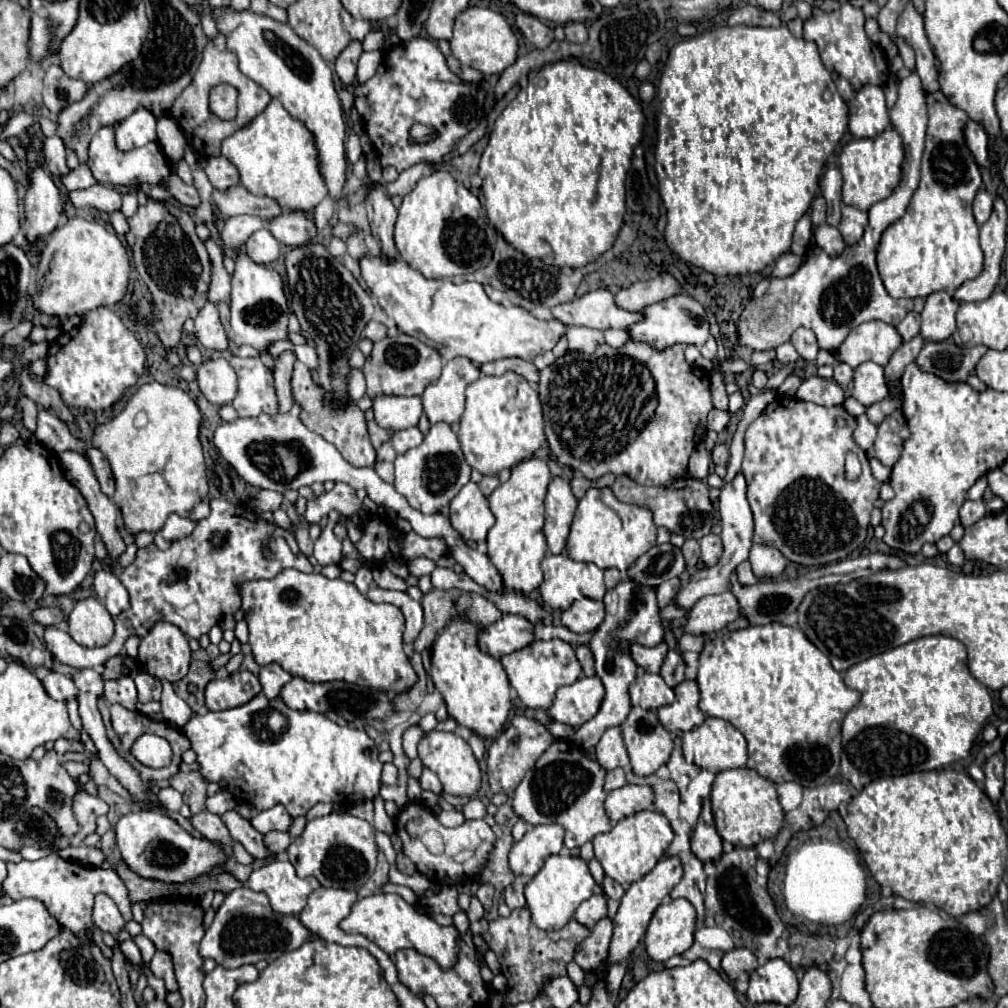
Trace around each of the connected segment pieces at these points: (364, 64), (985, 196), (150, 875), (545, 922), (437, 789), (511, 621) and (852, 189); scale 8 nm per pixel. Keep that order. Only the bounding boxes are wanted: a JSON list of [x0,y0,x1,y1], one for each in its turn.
[[357,51,381,83],[973,187,995,225],[115,809,225,883],[525,855,595,931],[419,767,442,795],[479,615,535,659],[839,127,903,211]]

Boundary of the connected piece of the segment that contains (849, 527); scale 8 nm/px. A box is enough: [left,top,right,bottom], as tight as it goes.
[741,397,881,565]

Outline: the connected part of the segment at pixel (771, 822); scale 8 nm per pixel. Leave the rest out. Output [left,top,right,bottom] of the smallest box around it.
[711,767,785,847]

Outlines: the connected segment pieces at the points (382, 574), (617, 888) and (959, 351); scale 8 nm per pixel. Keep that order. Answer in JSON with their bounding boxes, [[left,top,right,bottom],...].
[[373,567,407,591],[603,877,623,899],[915,341,987,383]]

